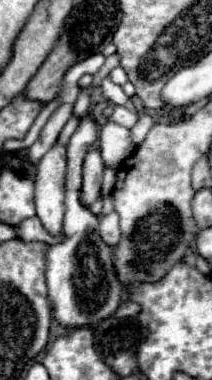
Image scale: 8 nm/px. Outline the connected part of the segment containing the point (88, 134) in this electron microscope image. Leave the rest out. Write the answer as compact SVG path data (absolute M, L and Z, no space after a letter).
M84 115L68 141L68 173L66 173L66 215L64 215L64 243L48 247L46 253L46 283L48 293L54 305L54 313L60 325L64 327L82 327L96 325L108 315L116 313L120 307L124 289L116 279L112 267L112 247L108 247L98 235L100 219L80 203L80 183L82 183L82 161L88 149L98 139L98 123L92 115Z

